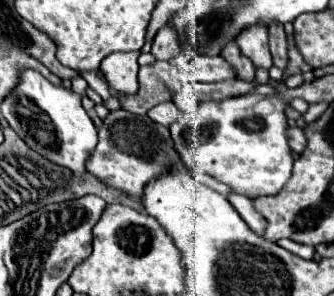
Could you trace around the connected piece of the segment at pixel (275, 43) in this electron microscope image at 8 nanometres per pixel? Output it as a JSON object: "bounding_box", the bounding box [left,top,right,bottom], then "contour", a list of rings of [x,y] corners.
{"bounding_box":[269,22,289,70],"contour":[[[275,22],[269,24],[269,48],[271,48],[273,64],[283,70],[289,62],[289,56],[287,56],[287,34],[281,24]]]}

